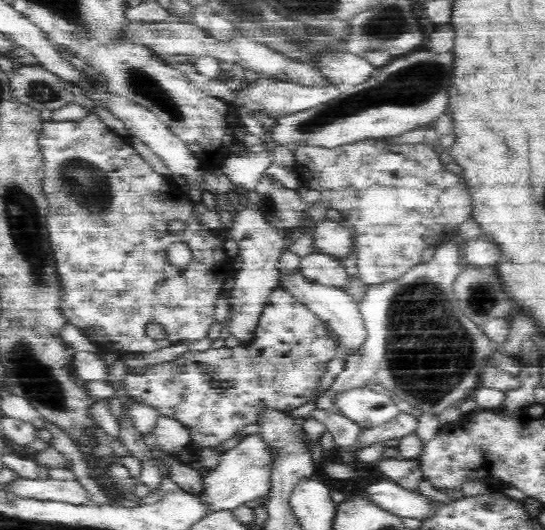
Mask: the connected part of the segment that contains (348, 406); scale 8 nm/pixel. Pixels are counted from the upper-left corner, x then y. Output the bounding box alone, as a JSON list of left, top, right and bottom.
[335,386,399,429]

